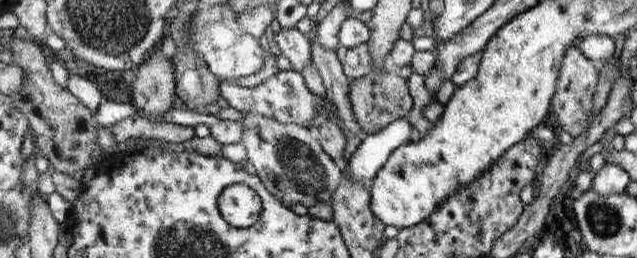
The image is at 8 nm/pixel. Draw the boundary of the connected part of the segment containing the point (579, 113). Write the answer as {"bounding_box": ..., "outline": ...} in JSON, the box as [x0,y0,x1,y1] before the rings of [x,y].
{"bounding_box":[551,46,598,139],"outline":[[[572,46],[563,57],[559,70],[558,90],[551,101],[552,110],[556,116],[555,126],[560,126],[575,139],[587,131],[588,124],[594,118],[590,114],[593,112],[593,94],[598,82],[598,69],[595,62],[581,52],[579,46]]]}

